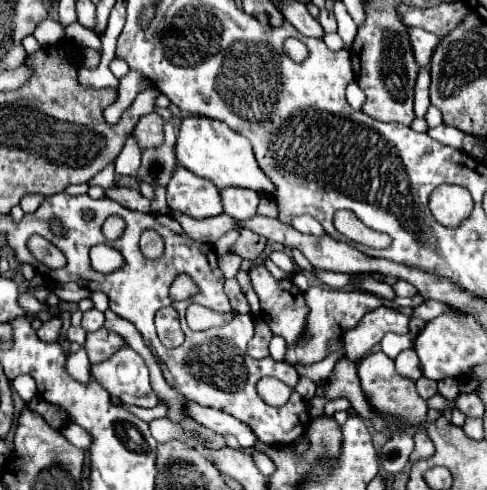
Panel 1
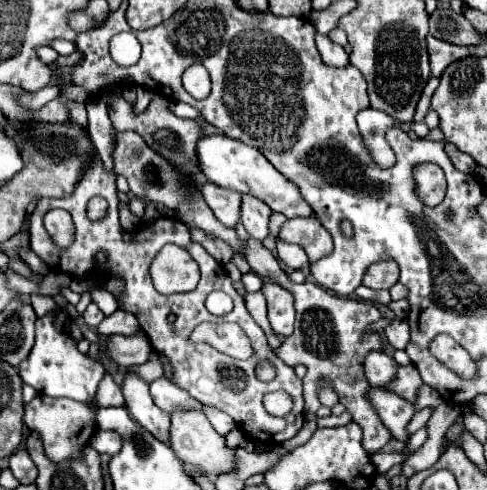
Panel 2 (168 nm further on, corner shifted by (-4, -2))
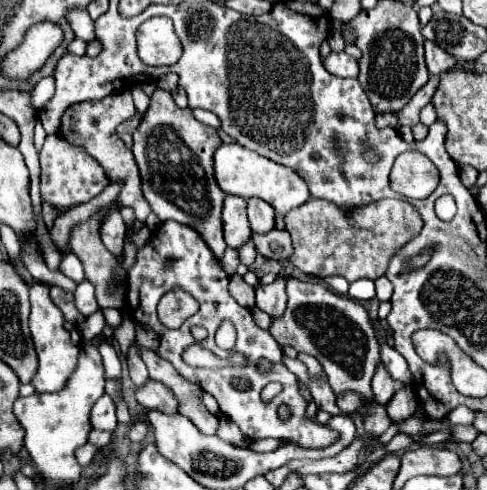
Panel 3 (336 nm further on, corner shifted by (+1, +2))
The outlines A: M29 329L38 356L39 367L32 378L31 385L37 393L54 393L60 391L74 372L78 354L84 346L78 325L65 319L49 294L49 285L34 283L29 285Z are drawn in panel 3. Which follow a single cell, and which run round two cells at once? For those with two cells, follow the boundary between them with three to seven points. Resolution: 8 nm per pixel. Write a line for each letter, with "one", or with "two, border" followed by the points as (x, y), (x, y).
A: one

